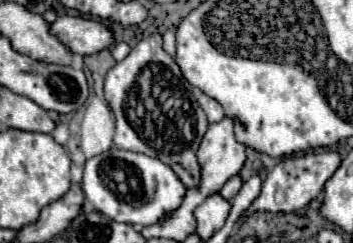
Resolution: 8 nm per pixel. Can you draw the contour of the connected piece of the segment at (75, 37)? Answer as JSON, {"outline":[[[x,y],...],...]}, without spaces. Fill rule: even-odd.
{"outline":[[[57,17],[55,23],[51,23],[51,31],[61,39],[61,43],[65,43],[73,53],[77,55],[93,55],[97,51],[105,51],[111,49],[115,45],[115,35],[109,27],[105,27],[99,21],[93,19],[83,19],[83,17]]]}

